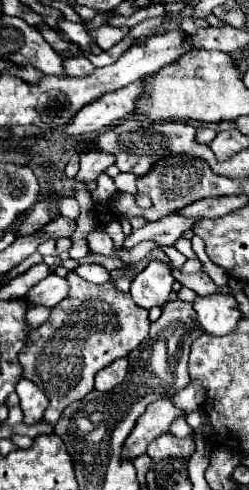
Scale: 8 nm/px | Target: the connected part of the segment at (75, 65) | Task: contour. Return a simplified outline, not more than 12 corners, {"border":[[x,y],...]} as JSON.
{"border":[[84,57],[64,59],[64,71],[70,77],[86,75],[94,65]]}

